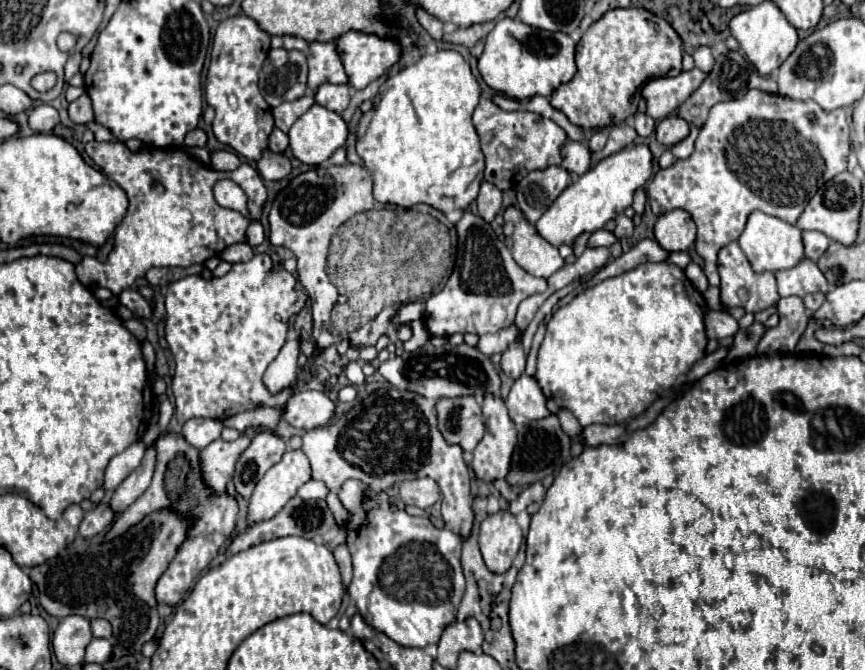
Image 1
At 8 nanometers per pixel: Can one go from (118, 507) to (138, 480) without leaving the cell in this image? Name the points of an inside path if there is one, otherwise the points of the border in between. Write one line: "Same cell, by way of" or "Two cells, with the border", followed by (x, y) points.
Same cell, by way of (130, 493)

